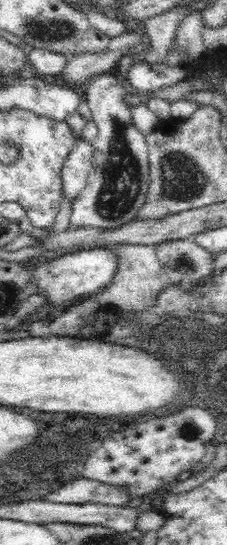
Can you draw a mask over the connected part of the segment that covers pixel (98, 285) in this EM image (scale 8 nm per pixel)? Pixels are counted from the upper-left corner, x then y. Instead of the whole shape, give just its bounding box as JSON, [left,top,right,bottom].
[31,247,119,307]

